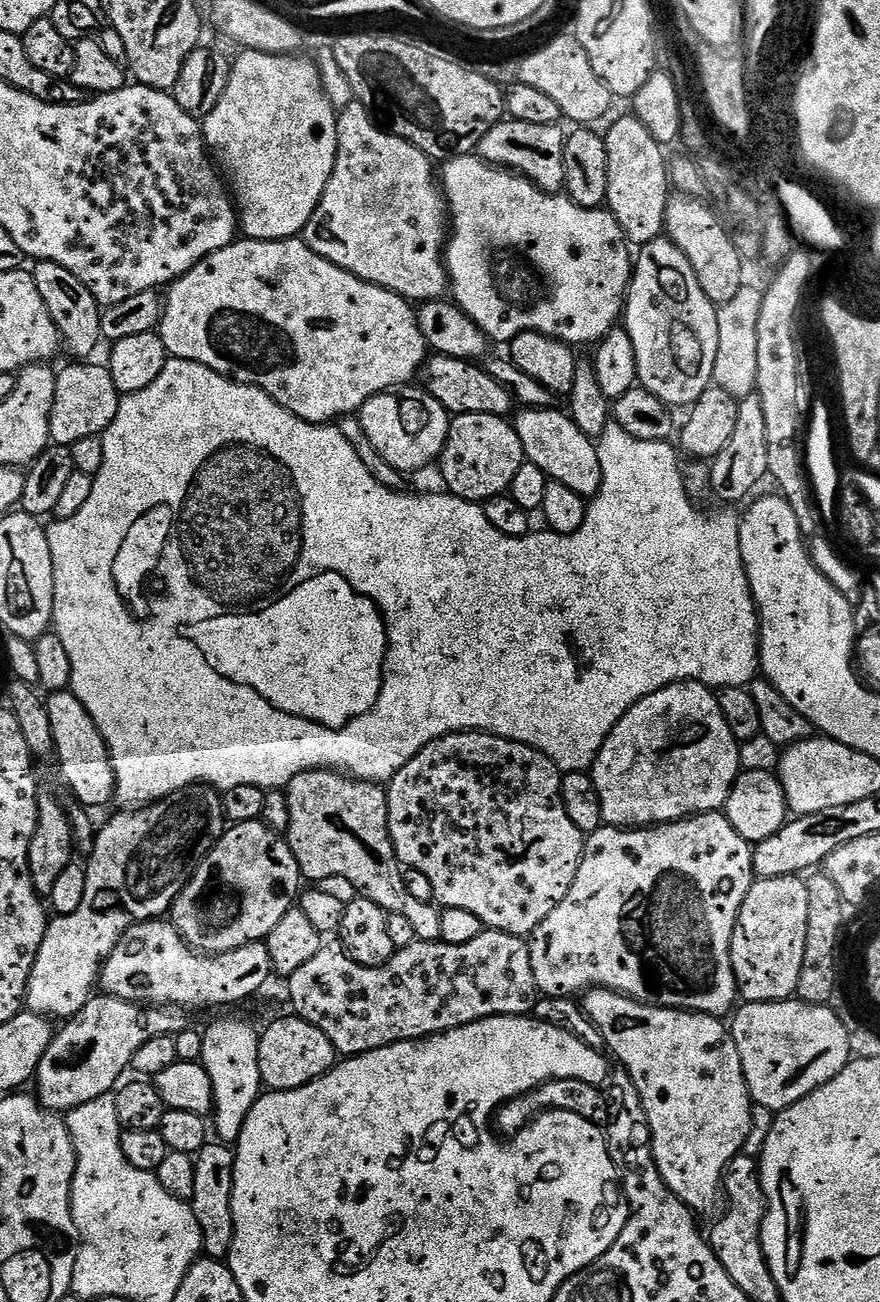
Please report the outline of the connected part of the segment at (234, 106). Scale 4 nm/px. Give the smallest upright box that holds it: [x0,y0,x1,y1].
[203,50,338,240]

